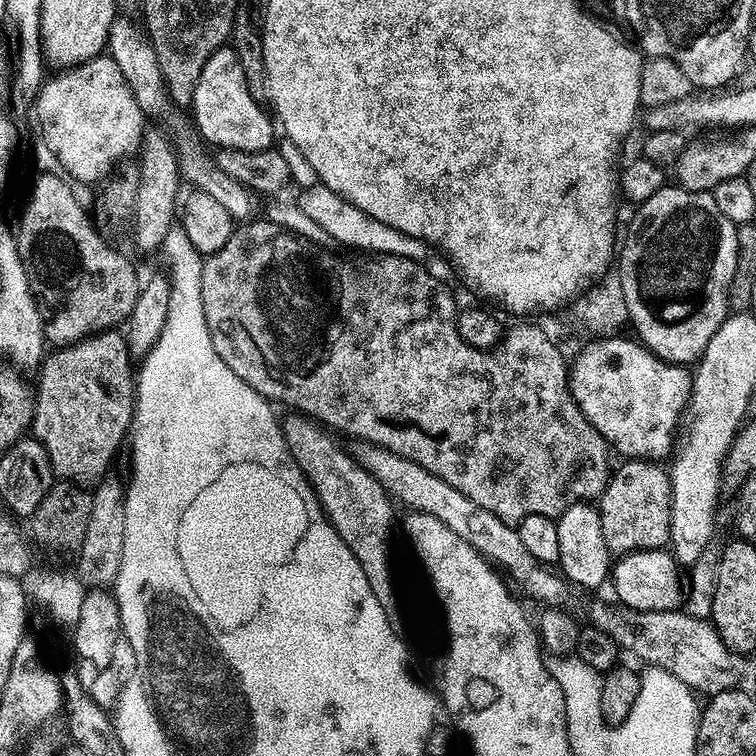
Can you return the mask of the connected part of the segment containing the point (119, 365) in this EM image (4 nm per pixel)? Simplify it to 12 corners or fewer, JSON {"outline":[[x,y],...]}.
{"outline":[[123,335],[57,347],[30,432],[61,481],[95,486],[132,426]]}

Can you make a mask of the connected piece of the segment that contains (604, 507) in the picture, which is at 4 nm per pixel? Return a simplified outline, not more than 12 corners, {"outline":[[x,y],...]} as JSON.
{"outline":[[623,461],[598,497],[613,557],[671,541],[672,478]]}

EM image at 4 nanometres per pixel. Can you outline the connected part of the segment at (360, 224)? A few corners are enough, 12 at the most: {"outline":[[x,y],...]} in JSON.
{"outline":[[317,182],[297,206],[343,246],[423,259],[423,240],[394,230]]}

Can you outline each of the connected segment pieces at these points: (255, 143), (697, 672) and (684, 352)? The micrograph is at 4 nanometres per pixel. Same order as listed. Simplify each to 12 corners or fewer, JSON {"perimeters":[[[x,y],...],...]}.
{"perimeters":[[[210,54],[190,105],[205,141],[236,154],[273,147],[273,121],[242,62]],[[614,604],[611,637],[699,695],[737,689],[709,619]],[[663,186],[618,248],[645,348],[692,366],[730,315],[737,225]]]}

